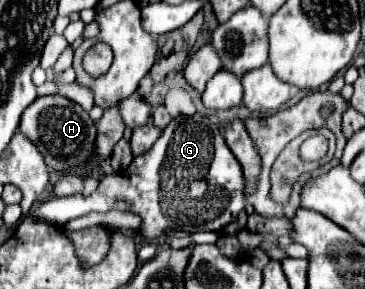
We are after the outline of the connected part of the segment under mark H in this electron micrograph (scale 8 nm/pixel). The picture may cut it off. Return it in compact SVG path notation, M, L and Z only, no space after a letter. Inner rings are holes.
M58 94L38 96L28 106L28 110L24 110L18 130L40 150L48 170L54 170L58 174L72 172L72 170L76 170L76 166L84 166L84 164L92 162L92 158L96 154L94 120L88 116L88 112L80 104L76 104L64 96L58 96Z

